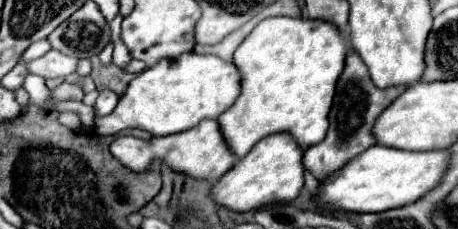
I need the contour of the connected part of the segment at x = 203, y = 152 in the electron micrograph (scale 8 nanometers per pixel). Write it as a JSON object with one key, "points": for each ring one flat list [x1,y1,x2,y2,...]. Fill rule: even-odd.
{"points":[[204,120,188,132,162,136,162,138,152,138,152,140,122,136,122,138,116,138,112,142,110,150,112,150,114,158,118,158,132,172,146,172,154,160,160,160,170,170,174,170,178,174,184,174,184,176,190,176,194,180,218,180,224,172,230,170,230,166,236,160,232,156,232,152,228,150,216,120]]}

